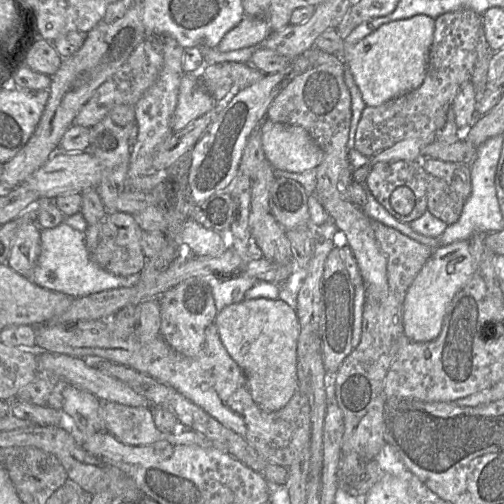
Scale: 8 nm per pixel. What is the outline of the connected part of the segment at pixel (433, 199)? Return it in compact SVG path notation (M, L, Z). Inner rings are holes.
M430 173L426 174L425 179L427 210L447 225L455 223L461 215L465 199L459 196L444 179Z

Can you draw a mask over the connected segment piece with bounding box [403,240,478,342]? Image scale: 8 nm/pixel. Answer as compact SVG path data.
M469 240L455 241L435 248L407 290L403 305L405 335L415 342L436 339L442 330L449 303L477 271Z

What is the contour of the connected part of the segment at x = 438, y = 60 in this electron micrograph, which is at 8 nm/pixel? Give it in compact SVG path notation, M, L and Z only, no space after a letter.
M462 8L444 13L434 20L433 41L429 51L426 75L422 84L414 90L392 98L379 106L366 105L362 111L356 129L355 148L369 158L368 164L371 166L374 166L378 162L421 159L421 150L437 139L437 113L443 106L452 104L463 83L471 80L476 60L476 46L481 32L483 32L482 15L472 9Z

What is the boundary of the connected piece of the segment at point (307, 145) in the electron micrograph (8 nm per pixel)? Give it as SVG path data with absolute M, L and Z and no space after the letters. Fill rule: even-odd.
M265 118L260 129L265 155L275 169L304 172L322 162L323 150L303 127Z

